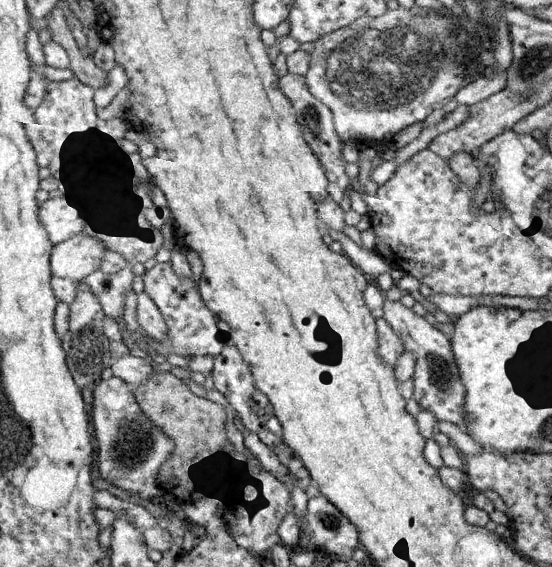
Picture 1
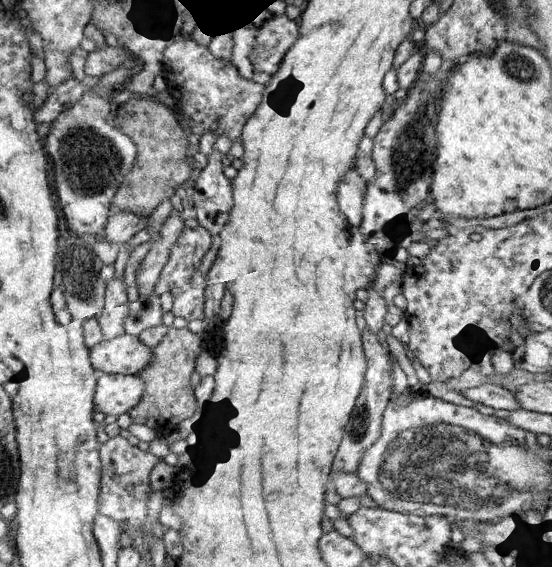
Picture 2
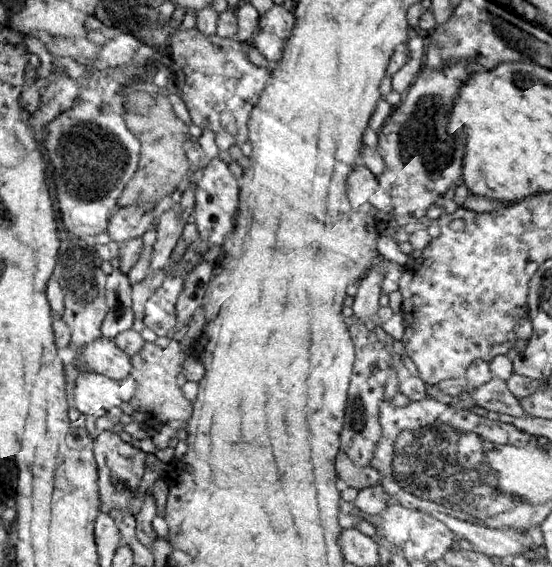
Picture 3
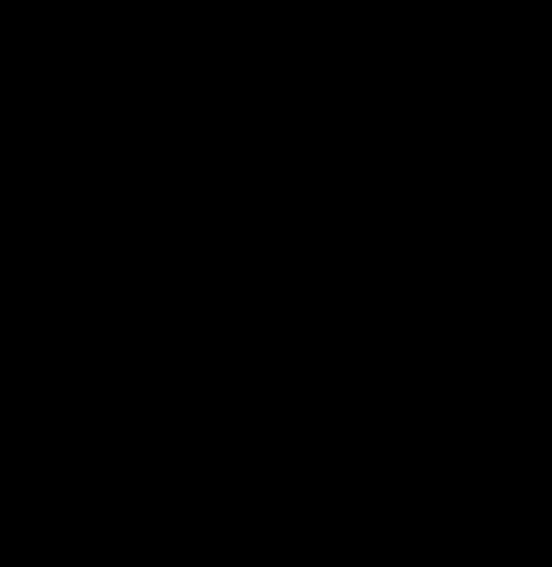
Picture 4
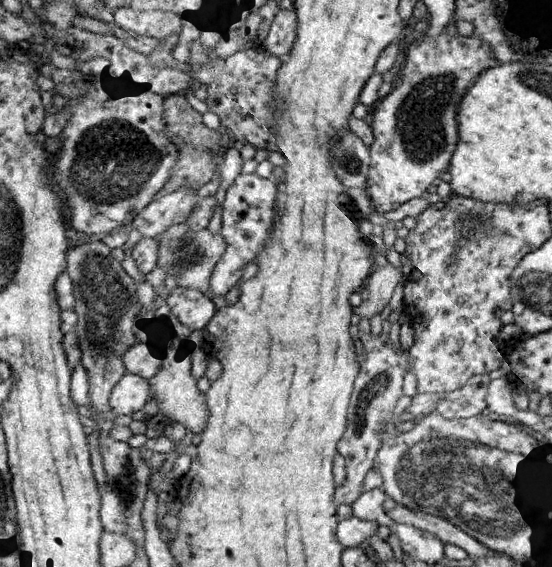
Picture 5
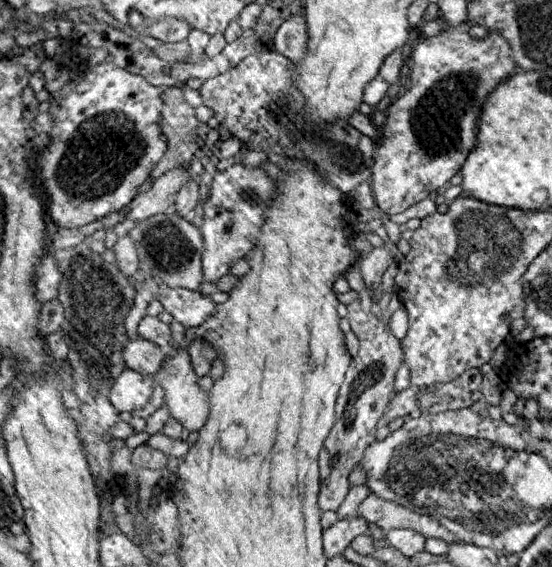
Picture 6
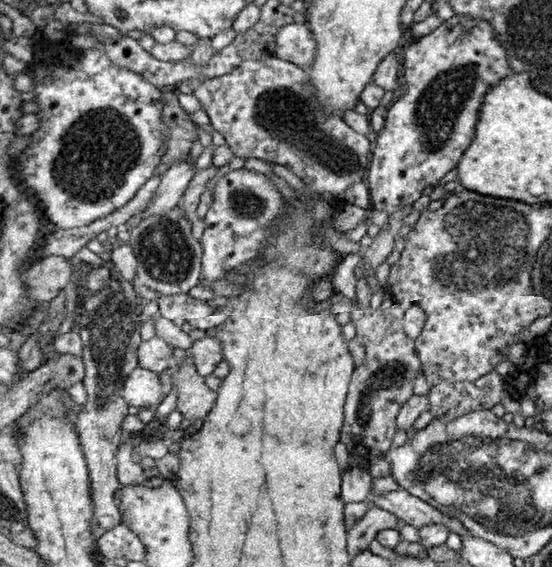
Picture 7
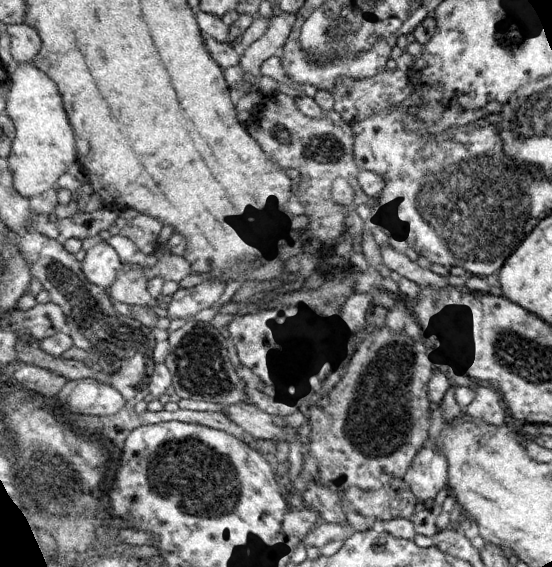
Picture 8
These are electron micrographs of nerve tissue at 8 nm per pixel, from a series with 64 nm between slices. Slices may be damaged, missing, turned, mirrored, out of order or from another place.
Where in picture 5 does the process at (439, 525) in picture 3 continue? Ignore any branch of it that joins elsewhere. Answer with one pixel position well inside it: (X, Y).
(419, 544)

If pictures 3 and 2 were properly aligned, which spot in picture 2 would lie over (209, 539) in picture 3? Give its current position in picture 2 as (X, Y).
(214, 549)

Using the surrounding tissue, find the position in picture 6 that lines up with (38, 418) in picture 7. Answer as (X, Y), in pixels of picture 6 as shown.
(29, 422)

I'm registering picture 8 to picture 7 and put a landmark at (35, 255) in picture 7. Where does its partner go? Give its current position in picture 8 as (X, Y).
(91, 422)

